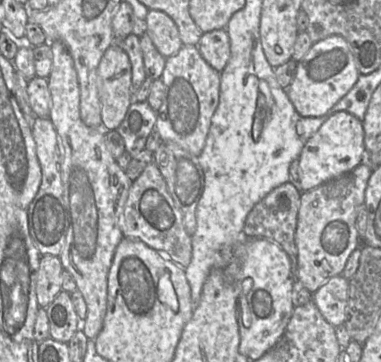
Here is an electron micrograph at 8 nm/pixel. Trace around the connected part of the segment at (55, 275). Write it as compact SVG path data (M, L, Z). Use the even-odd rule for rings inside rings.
M41 255L36 276L36 296L40 308L46 308L62 291L64 268L58 256Z

